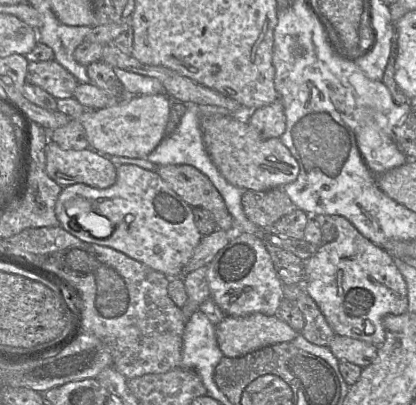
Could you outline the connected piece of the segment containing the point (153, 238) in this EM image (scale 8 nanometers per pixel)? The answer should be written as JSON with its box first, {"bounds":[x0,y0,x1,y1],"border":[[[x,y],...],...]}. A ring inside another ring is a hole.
{"bounds":[55,165,202,278],"border":[[[117,165],[117,180],[106,189],[92,188],[79,183],[63,187],[56,205],[55,214],[60,226],[76,238],[95,245],[106,246],[124,253],[168,278],[183,277],[183,268],[189,262],[202,238],[196,227],[192,207],[186,203],[156,173],[136,165]],[[91,212],[106,217],[113,225],[113,233],[106,239],[91,236],[79,223],[79,218],[89,218]]]}

